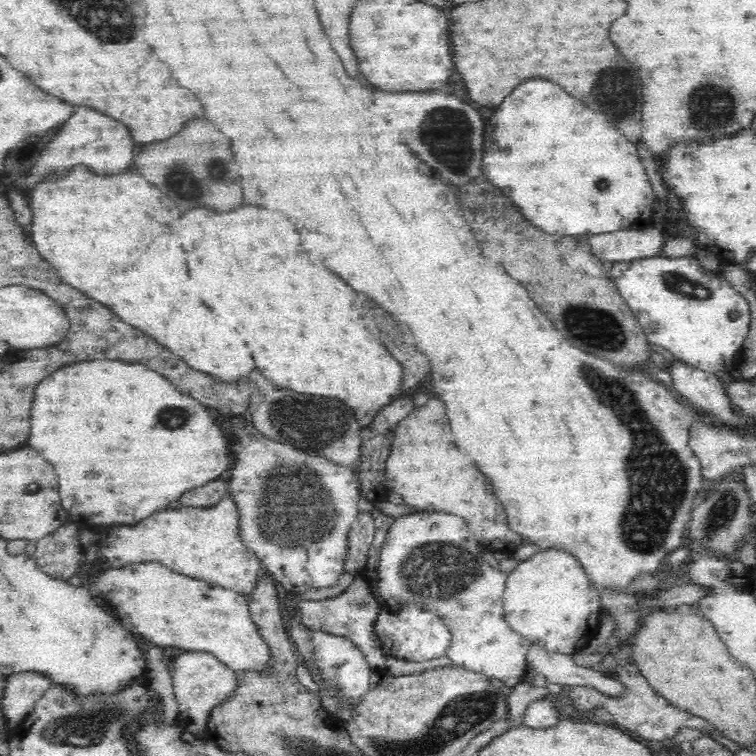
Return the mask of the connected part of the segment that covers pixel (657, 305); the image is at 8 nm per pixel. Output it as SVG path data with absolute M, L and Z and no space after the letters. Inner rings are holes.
M660 254L656 258L615 262L608 266L614 266L609 270L609 277L643 328L650 344L663 346L679 361L692 366L692 368L713 372L727 378L738 362L749 323L749 303L743 295L725 279L704 271L693 255L670 258ZM680 286L694 286L696 291L684 293L679 288Z

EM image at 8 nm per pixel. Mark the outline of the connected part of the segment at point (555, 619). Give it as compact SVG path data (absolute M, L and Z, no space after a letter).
M555 549L539 551L529 559L519 561L507 576L503 592L505 621L515 633L521 634L551 653L578 653L598 632L601 615L599 591L594 590L588 582L584 569L571 554Z

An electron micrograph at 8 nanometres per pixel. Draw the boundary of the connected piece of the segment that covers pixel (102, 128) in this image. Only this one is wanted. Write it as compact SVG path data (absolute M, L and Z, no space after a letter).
M76 108L68 122L60 126L58 136L42 150L36 164L30 168L30 174L18 180L12 180L14 188L34 188L46 180L60 180L70 174L74 166L84 165L94 174L124 173L130 168L138 148L132 146L130 132L122 122L116 122L109 116L98 114L90 108Z

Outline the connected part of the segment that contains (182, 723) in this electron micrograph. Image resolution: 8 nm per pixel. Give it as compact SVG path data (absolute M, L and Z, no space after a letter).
M186 652L174 660L174 674L171 674L173 691L177 700L178 712L176 722L180 727L202 736L208 726L210 712L216 705L226 701L236 686L236 673L222 664L210 653Z

